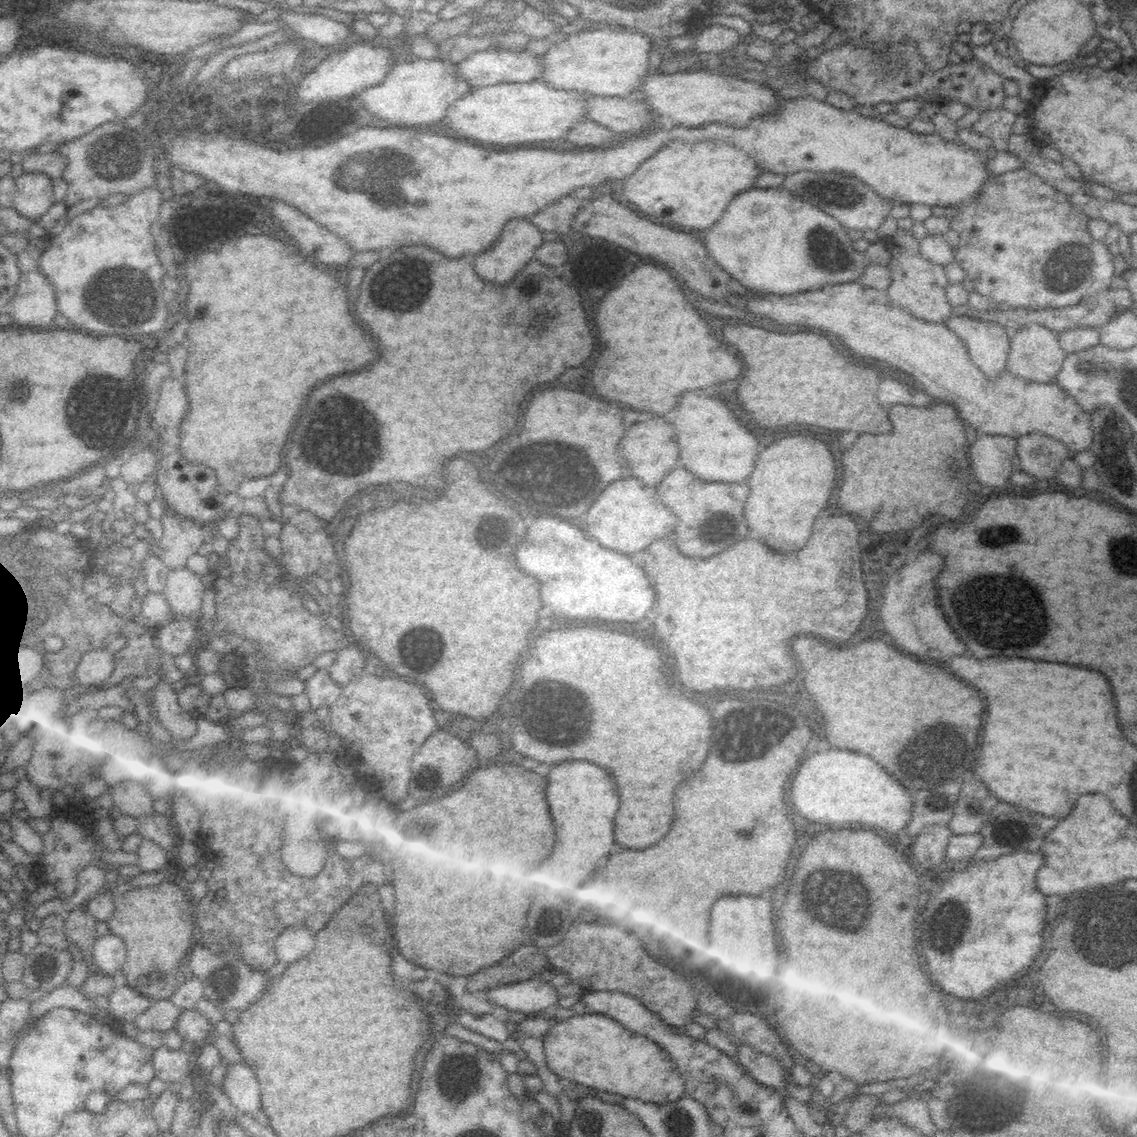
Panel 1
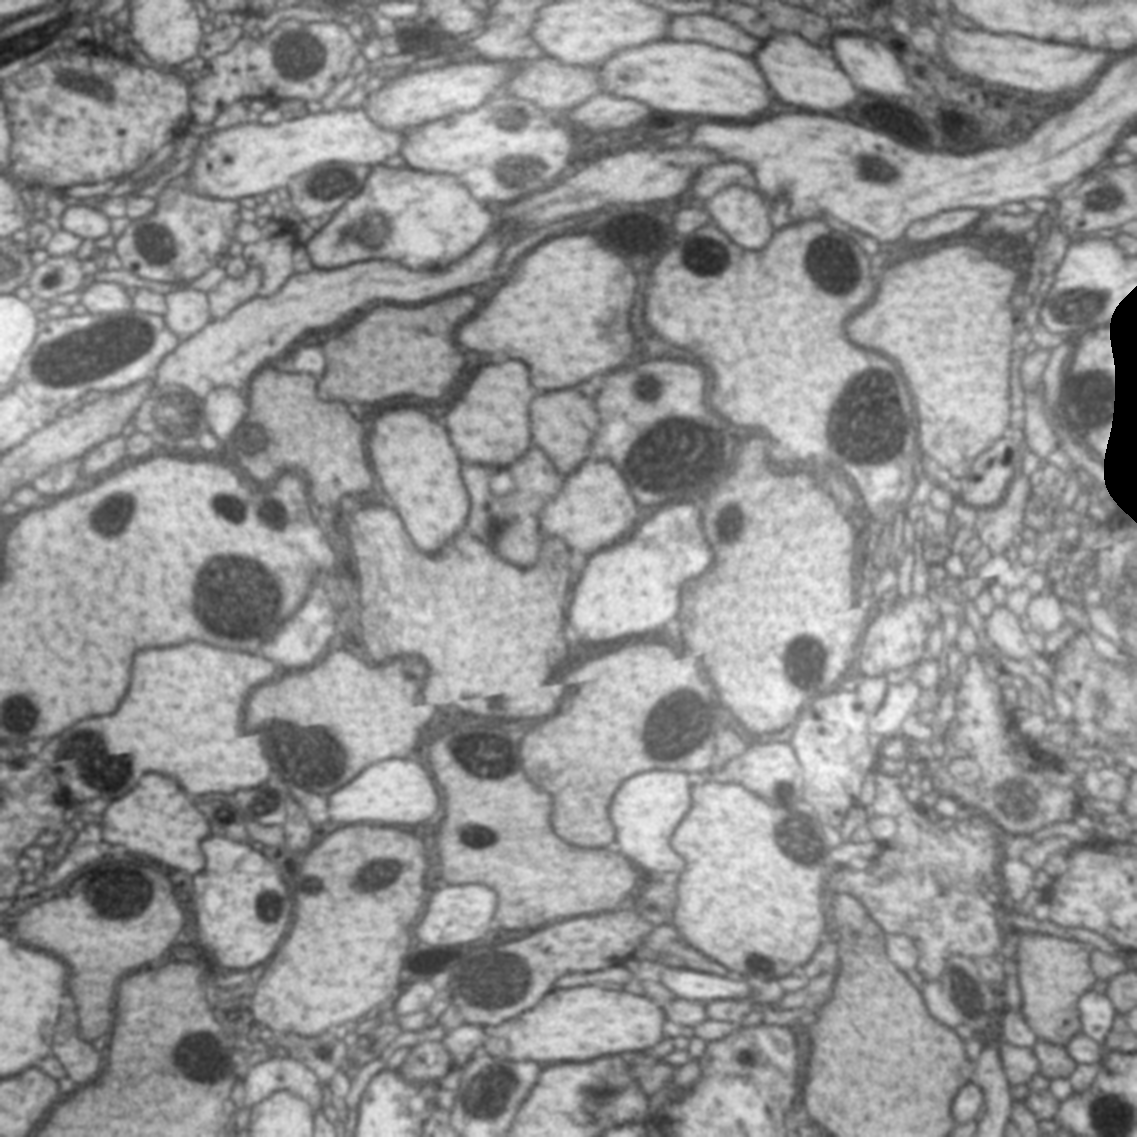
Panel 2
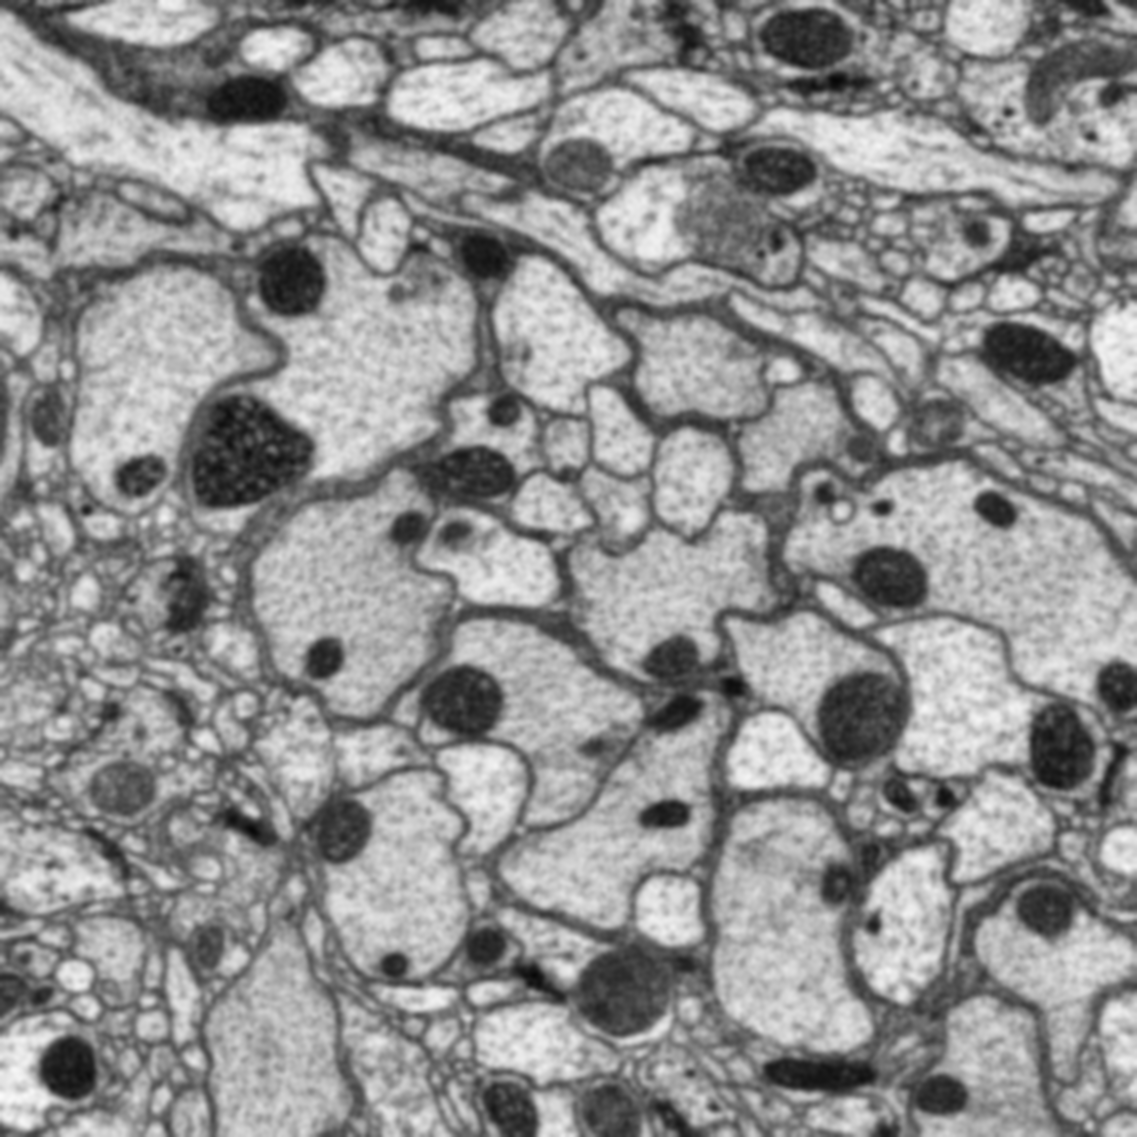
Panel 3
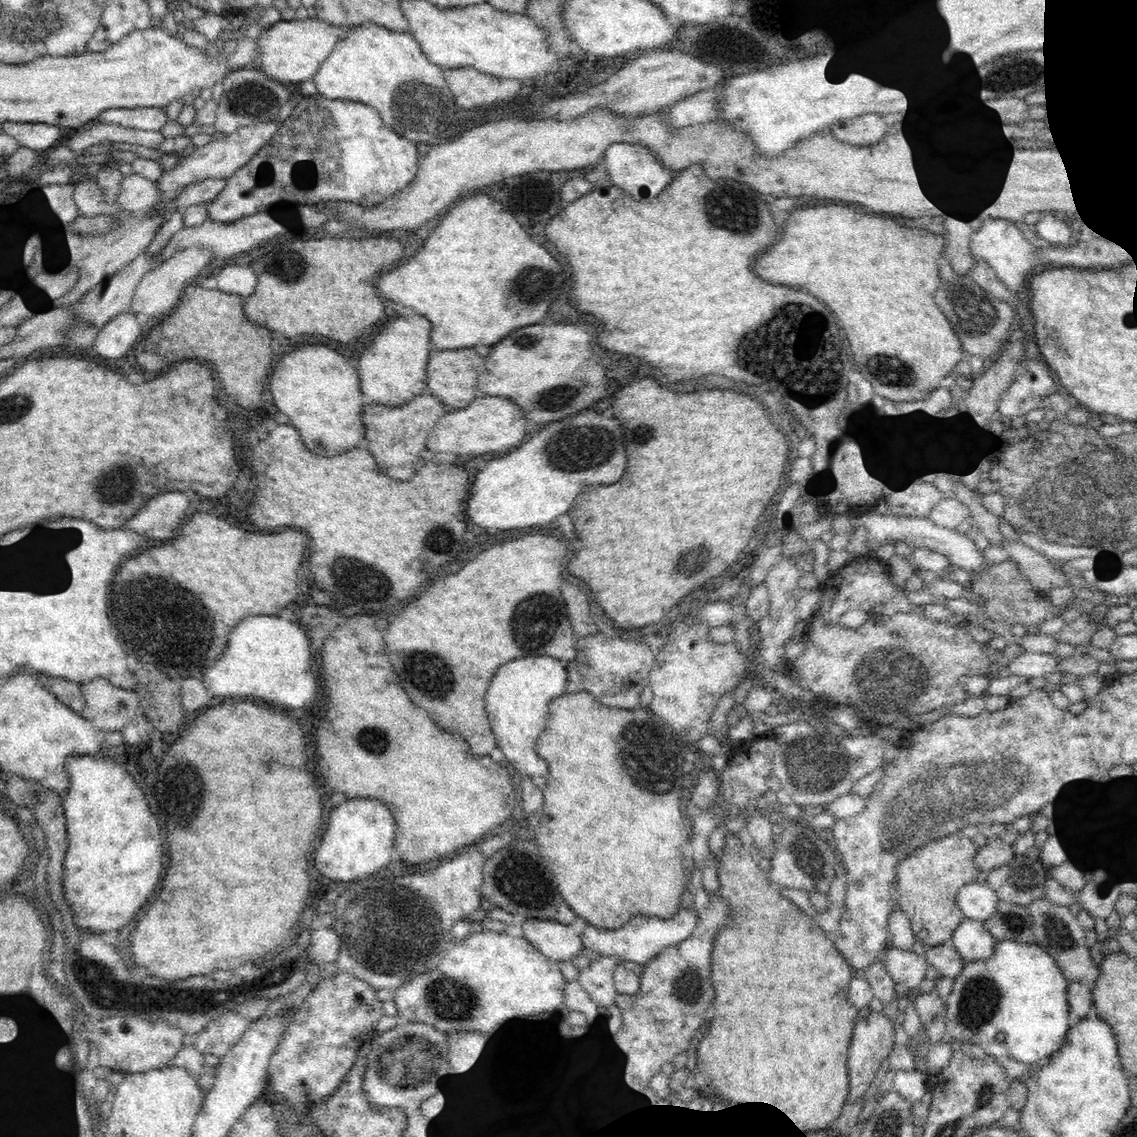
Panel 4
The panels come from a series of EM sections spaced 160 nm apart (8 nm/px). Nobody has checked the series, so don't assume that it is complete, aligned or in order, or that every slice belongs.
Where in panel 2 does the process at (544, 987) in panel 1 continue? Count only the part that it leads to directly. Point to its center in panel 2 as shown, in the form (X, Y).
(689, 985)

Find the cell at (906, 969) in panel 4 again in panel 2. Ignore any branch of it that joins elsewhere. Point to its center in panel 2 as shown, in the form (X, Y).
(1019, 1064)

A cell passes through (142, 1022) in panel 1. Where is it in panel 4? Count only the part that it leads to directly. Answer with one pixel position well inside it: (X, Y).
(948, 963)

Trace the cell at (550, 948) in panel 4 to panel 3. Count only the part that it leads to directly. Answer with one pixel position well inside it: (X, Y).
(480, 993)

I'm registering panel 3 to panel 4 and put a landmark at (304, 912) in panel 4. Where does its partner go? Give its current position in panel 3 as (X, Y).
(707, 980)

